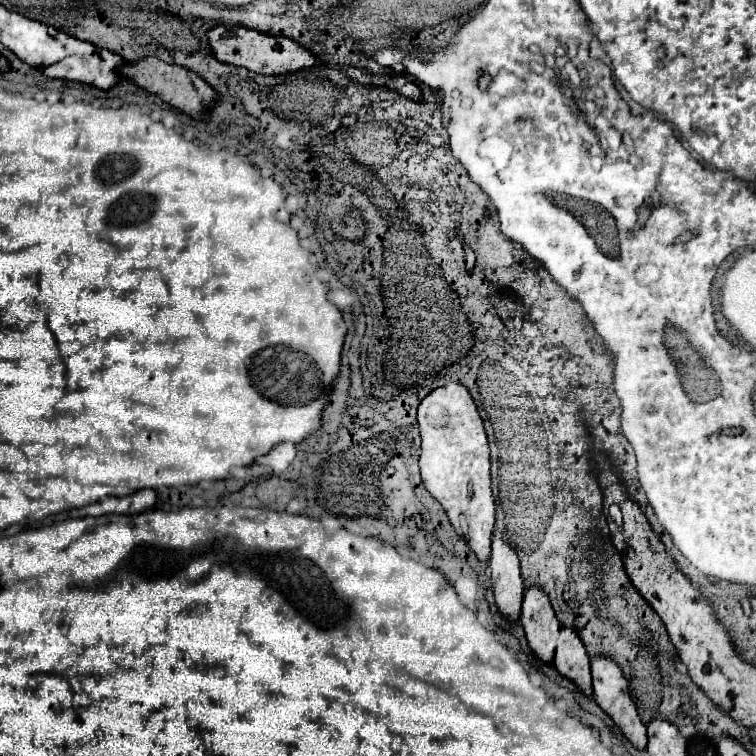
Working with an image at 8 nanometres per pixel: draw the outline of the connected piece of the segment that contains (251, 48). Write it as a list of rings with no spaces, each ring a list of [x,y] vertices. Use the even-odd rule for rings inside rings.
[[[218,26],[208,34],[210,46],[214,50],[214,56],[220,62],[226,64],[234,64],[234,66],[244,66],[256,74],[264,74],[264,76],[278,76],[278,74],[290,74],[290,72],[298,72],[302,68],[312,68],[318,66],[320,62],[298,42],[294,42],[292,38],[286,36],[270,36],[252,28],[224,28]]]

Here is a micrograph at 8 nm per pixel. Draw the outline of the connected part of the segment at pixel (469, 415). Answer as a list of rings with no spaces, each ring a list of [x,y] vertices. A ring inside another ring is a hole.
[[[450,382],[430,392],[418,406],[418,430],[422,438],[418,464],[426,490],[440,502],[456,530],[460,528],[460,516],[466,516],[468,532],[464,540],[476,558],[486,562],[490,558],[496,508],[490,488],[488,440],[470,392],[458,382]]]

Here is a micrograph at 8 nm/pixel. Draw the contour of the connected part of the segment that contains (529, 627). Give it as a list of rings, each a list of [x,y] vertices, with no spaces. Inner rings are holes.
[[[540,588],[526,590],[520,622],[534,656],[544,664],[552,664],[560,622],[550,606],[548,596]]]

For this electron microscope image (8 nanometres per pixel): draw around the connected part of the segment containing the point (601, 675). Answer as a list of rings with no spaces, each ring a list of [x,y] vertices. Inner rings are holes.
[[[596,658],[592,662],[592,684],[596,704],[616,722],[634,748],[644,750],[648,744],[646,726],[640,722],[628,680],[622,676],[620,666],[608,658]]]

